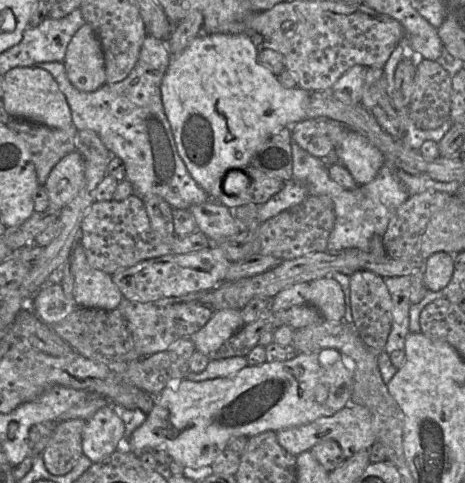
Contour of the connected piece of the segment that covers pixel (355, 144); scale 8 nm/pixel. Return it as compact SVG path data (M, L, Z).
M353 130L336 147L334 156L337 162L348 169L358 185L370 183L385 159L374 144Z

